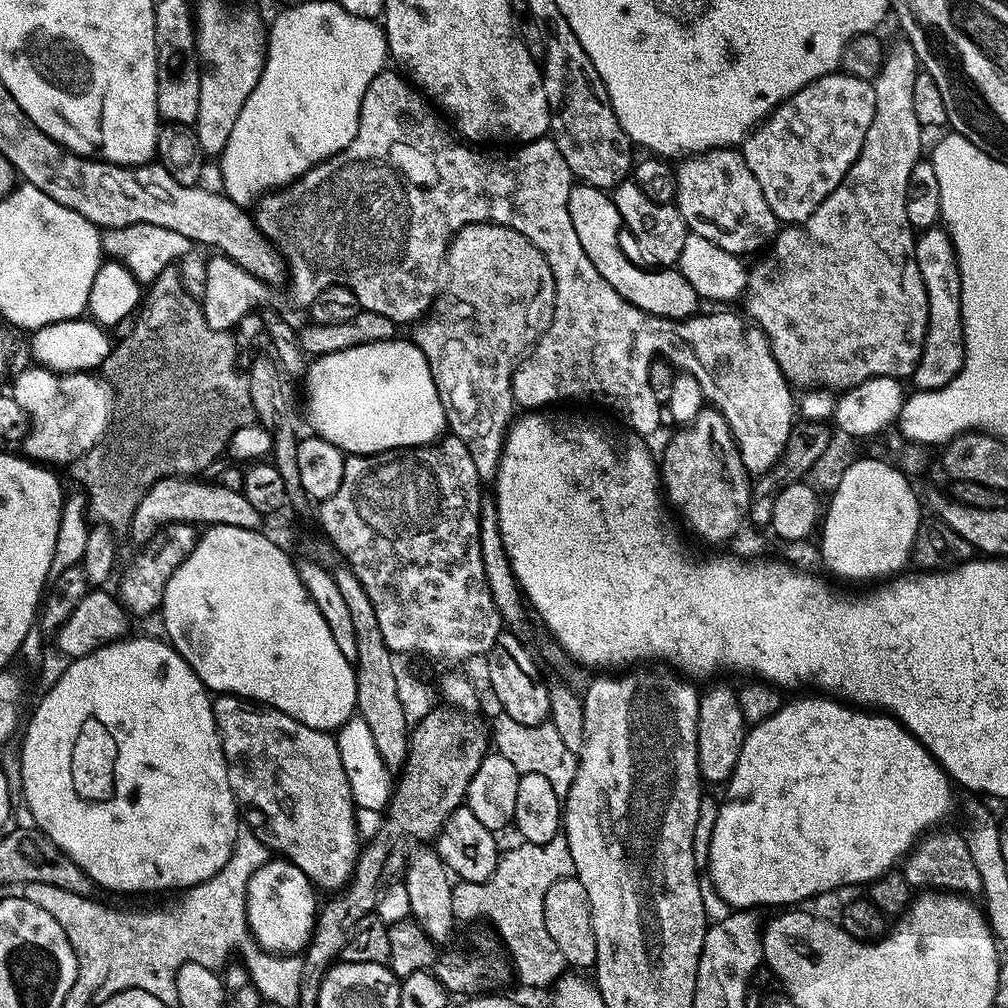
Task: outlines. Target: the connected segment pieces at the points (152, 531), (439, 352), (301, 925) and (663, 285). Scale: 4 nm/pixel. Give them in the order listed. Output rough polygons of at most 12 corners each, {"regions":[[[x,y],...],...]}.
{"regions":[[[164,480],[130,535],[143,546],[169,524],[261,531],[243,492]],[[457,233],[415,325],[451,435],[468,440],[468,340],[531,349],[556,279],[523,234]],[[283,858],[254,874],[248,926],[267,953],[303,953],[318,905]],[[573,187],[570,222],[598,274],[662,319],[702,301],[679,271],[643,272],[620,249],[607,191]]]}

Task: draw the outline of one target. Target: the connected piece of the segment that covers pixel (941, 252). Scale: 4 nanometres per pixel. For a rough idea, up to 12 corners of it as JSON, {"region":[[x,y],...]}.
{"region":[[940,226],[915,241],[928,291],[919,391],[964,369],[960,261]]}

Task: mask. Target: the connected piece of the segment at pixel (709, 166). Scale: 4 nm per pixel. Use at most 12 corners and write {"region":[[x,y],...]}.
{"region":[[743,151],[685,159],[676,209],[732,256],[782,225]]}

